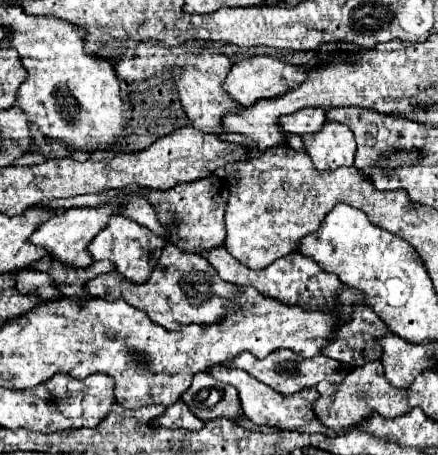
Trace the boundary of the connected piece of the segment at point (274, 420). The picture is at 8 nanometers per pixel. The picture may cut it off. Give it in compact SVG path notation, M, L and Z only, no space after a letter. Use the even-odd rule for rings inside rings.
M212 366L208 372L220 382L236 386L236 390L240 394L244 416L248 420L252 420L254 424L258 424L258 426L272 426L272 428L280 428L280 430L298 430L298 432L322 432L322 434L328 434L328 436L346 434L348 430L352 430L352 426L350 426L350 428L344 428L340 432L332 432L332 430L328 430L328 428L324 428L320 424L320 420L316 418L314 408L312 408L312 404L318 400L316 388L310 388L310 390L306 388L302 392L284 396L284 394L272 390L270 386L258 382L254 376L248 376L248 372L242 372L242 370L230 370L230 368L224 368L224 366Z

